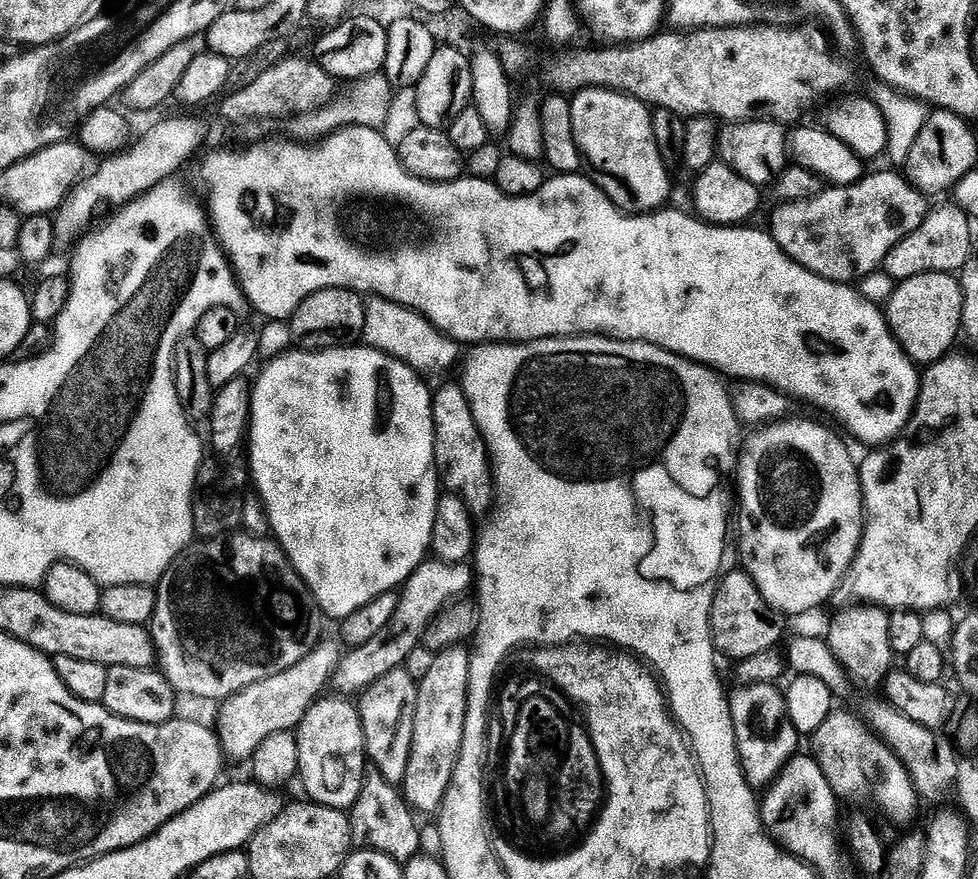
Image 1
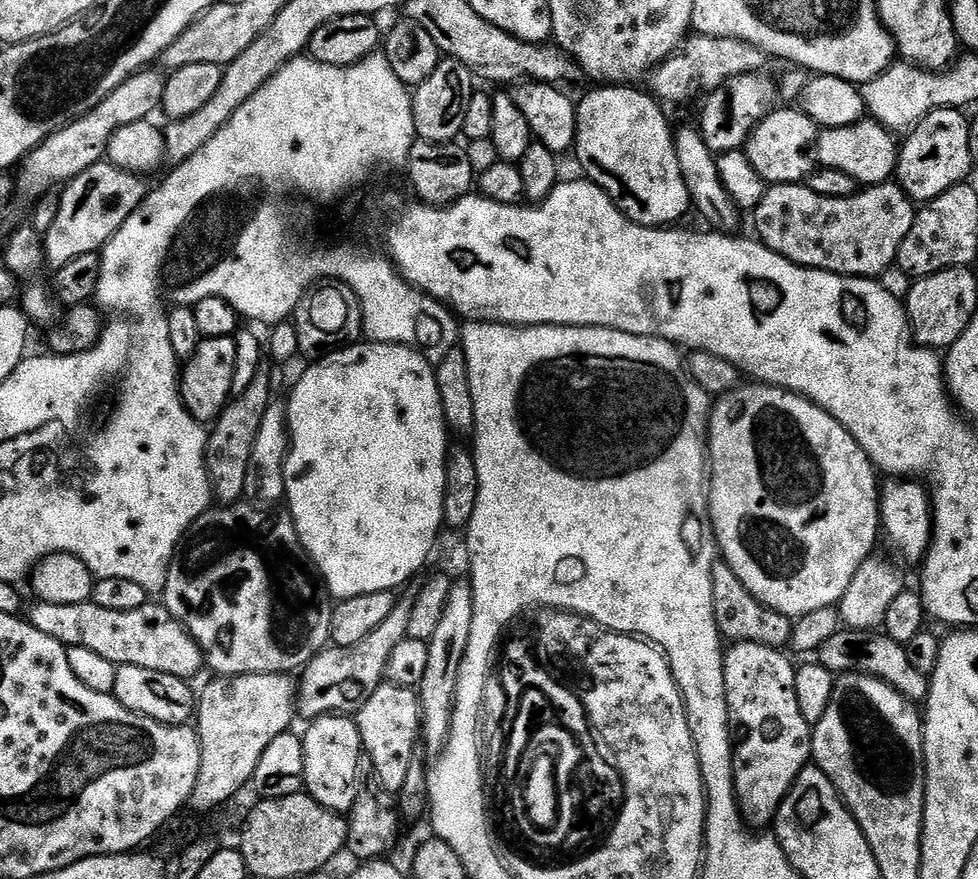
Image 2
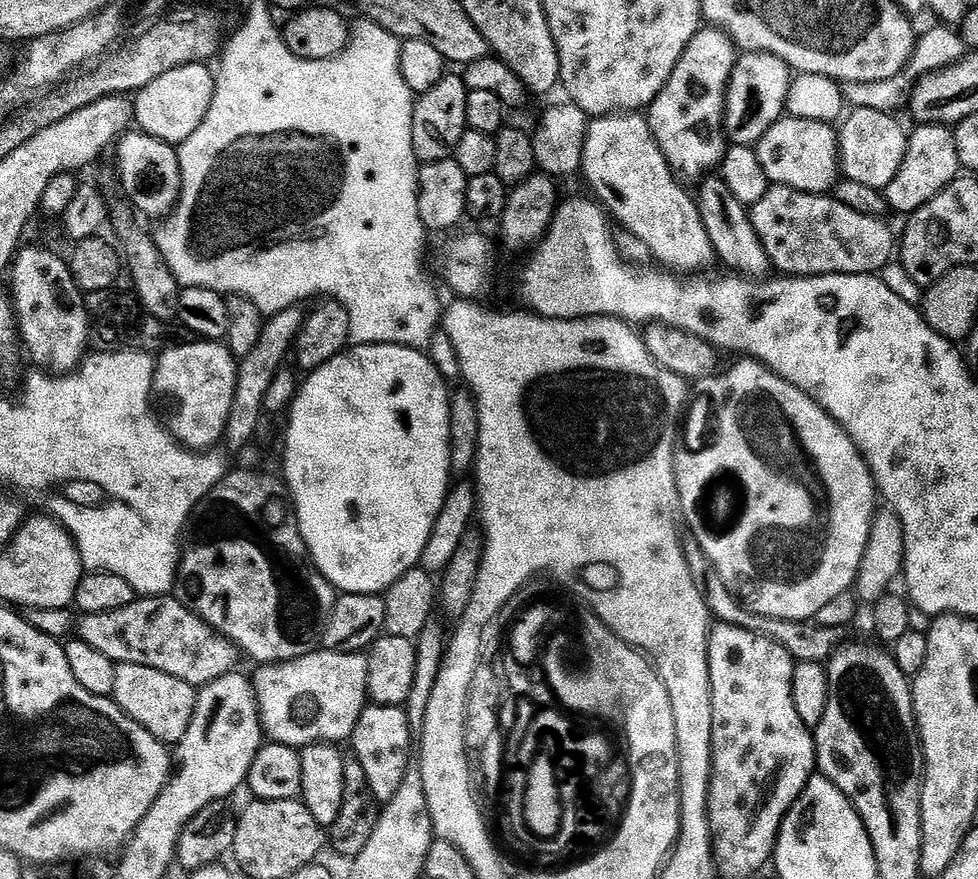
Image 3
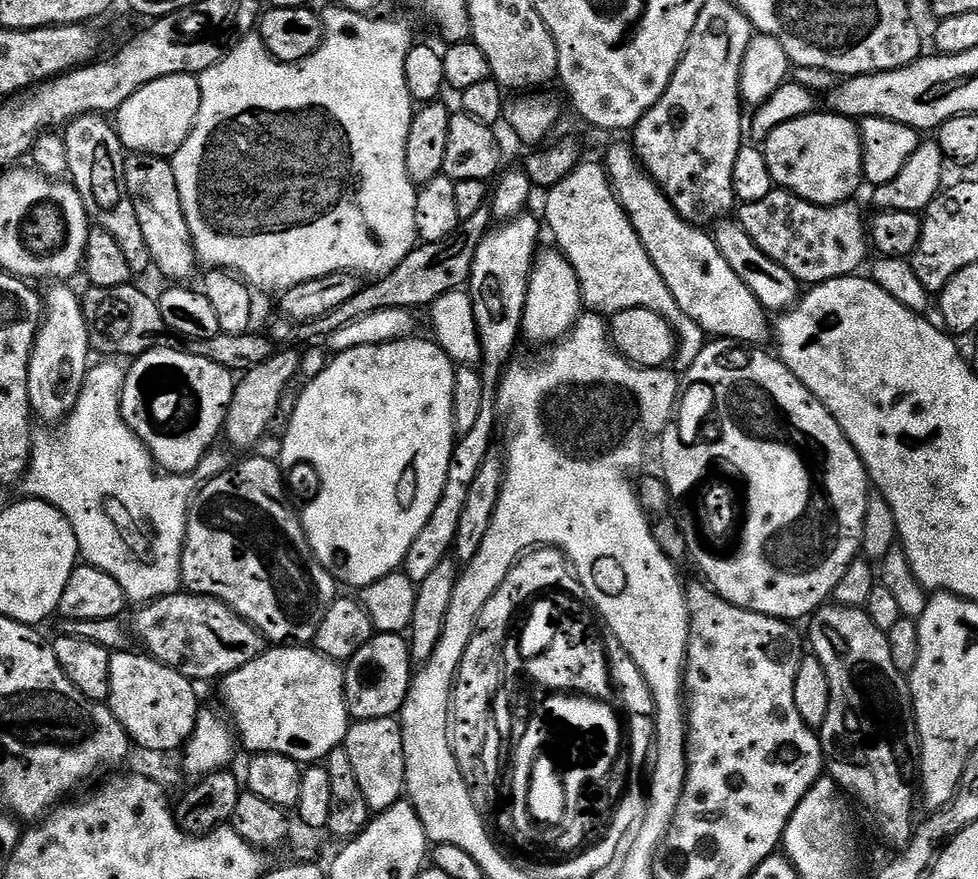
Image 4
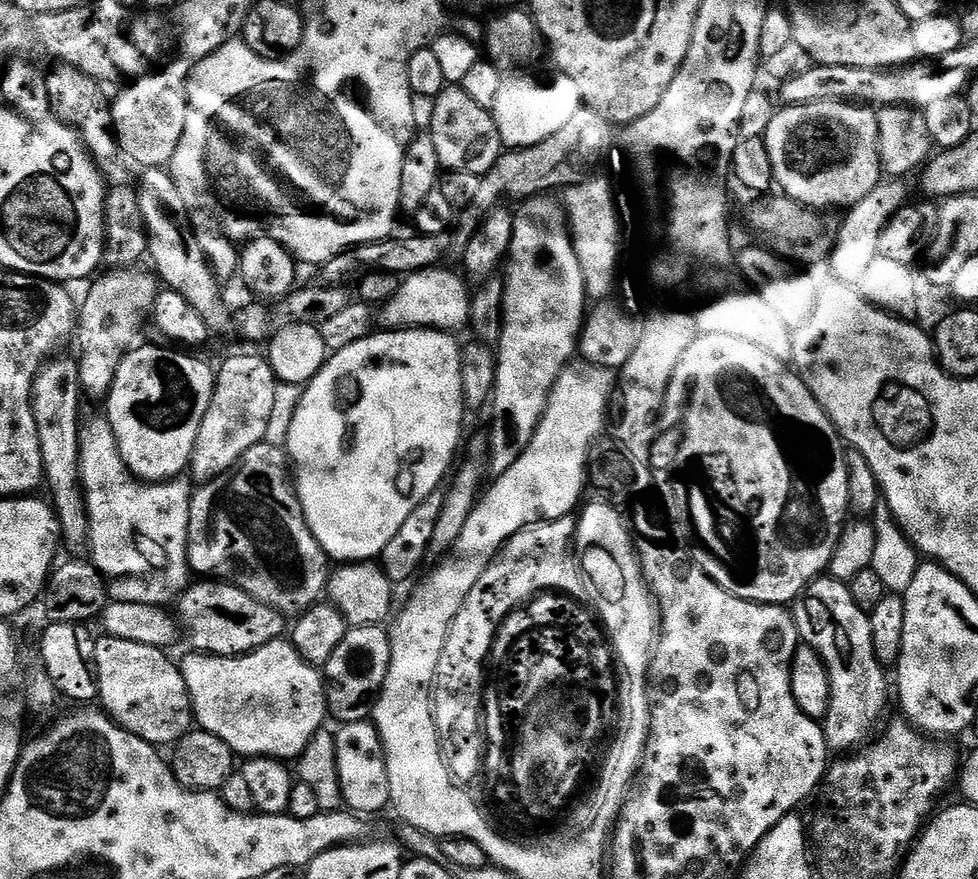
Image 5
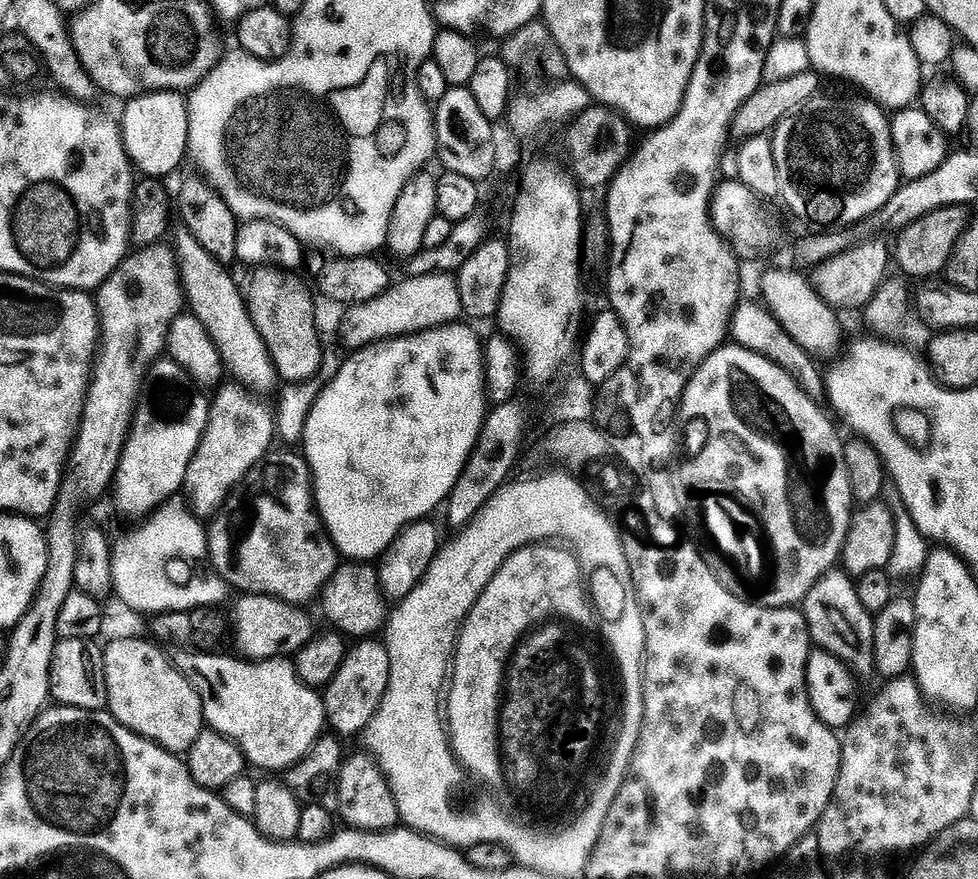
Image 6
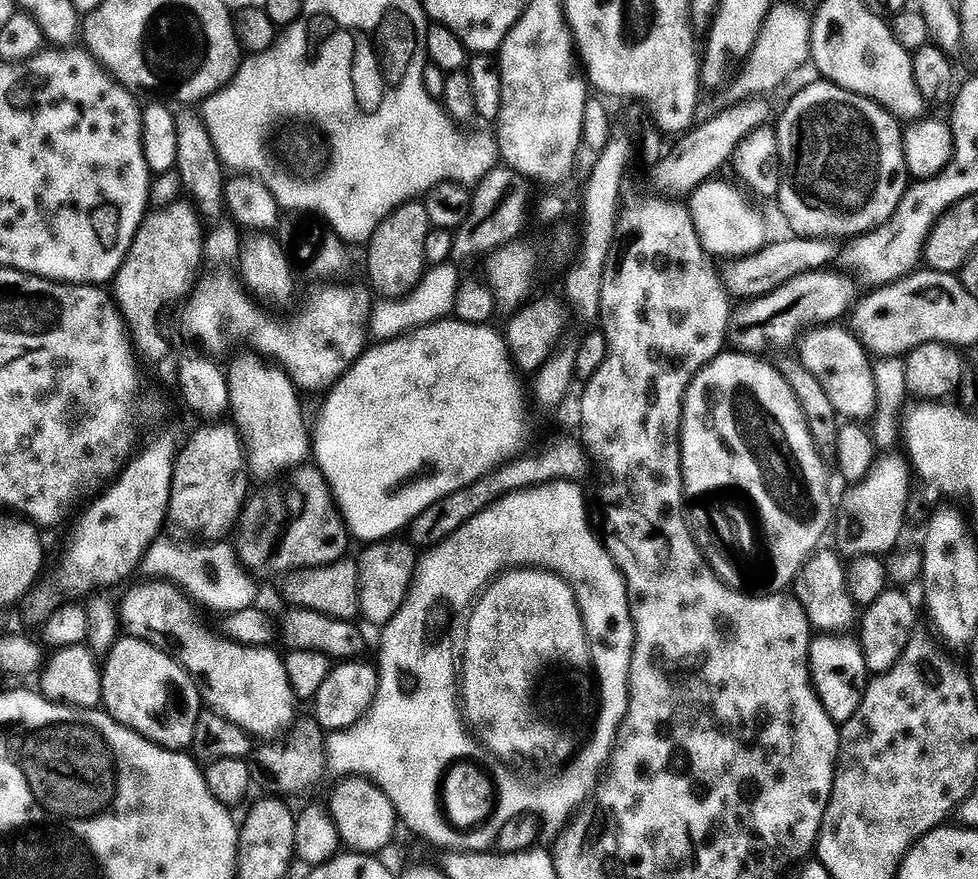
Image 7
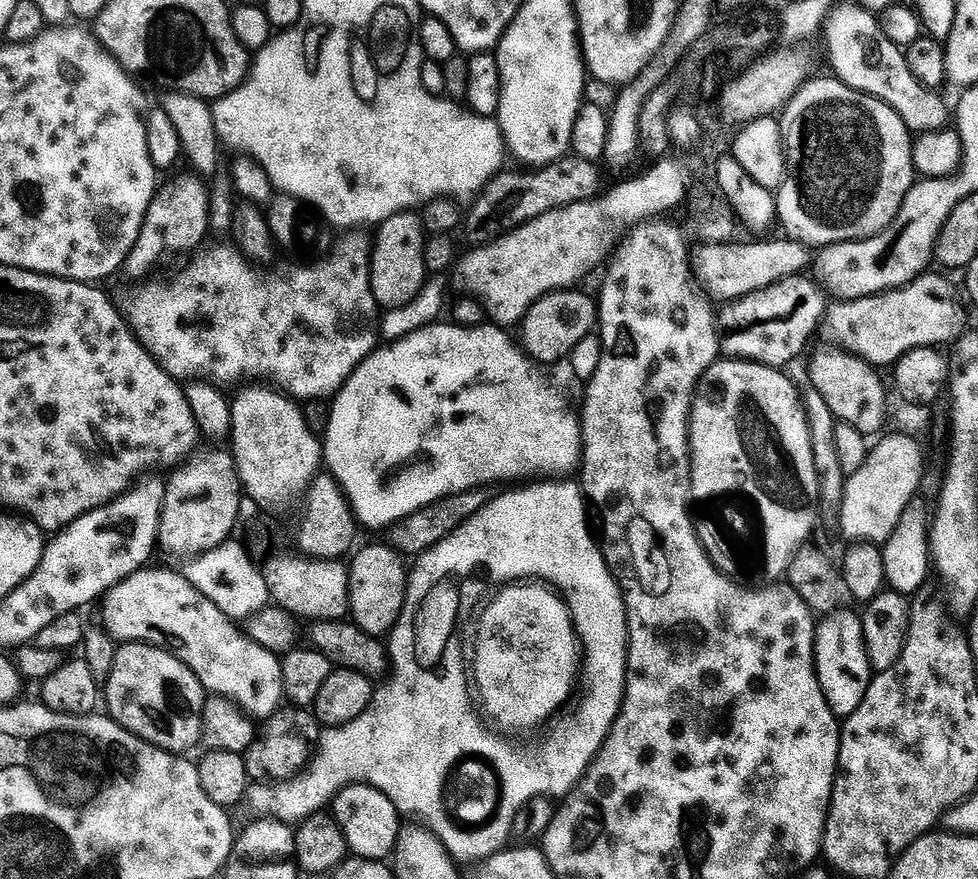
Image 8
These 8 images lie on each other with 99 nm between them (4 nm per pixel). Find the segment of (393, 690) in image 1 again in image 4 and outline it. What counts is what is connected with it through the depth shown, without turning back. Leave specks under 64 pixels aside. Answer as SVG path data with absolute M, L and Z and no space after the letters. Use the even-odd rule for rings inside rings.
M384 720L360 722L349 731L346 741L350 758L351 779L362 786L362 794L366 798L369 809L379 814L390 810L402 800L406 789L406 758L404 757L404 734L399 727L384 728Z

